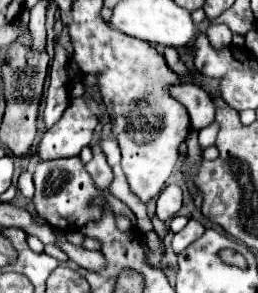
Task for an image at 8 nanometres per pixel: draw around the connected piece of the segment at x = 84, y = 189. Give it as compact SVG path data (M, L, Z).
M62 158L62 160L50 160L48 164L36 164L34 168L34 184L36 184L36 194L32 198L34 202L34 212L36 216L44 218L52 228L64 230L64 232L74 232L84 228L88 222L98 222L104 214L100 206L94 204L94 198L104 196L106 206L112 210L116 218L116 226L120 232L132 232L136 230L136 216L134 212L118 198L114 198L108 190L100 190L92 176L86 172L82 160L76 158Z

